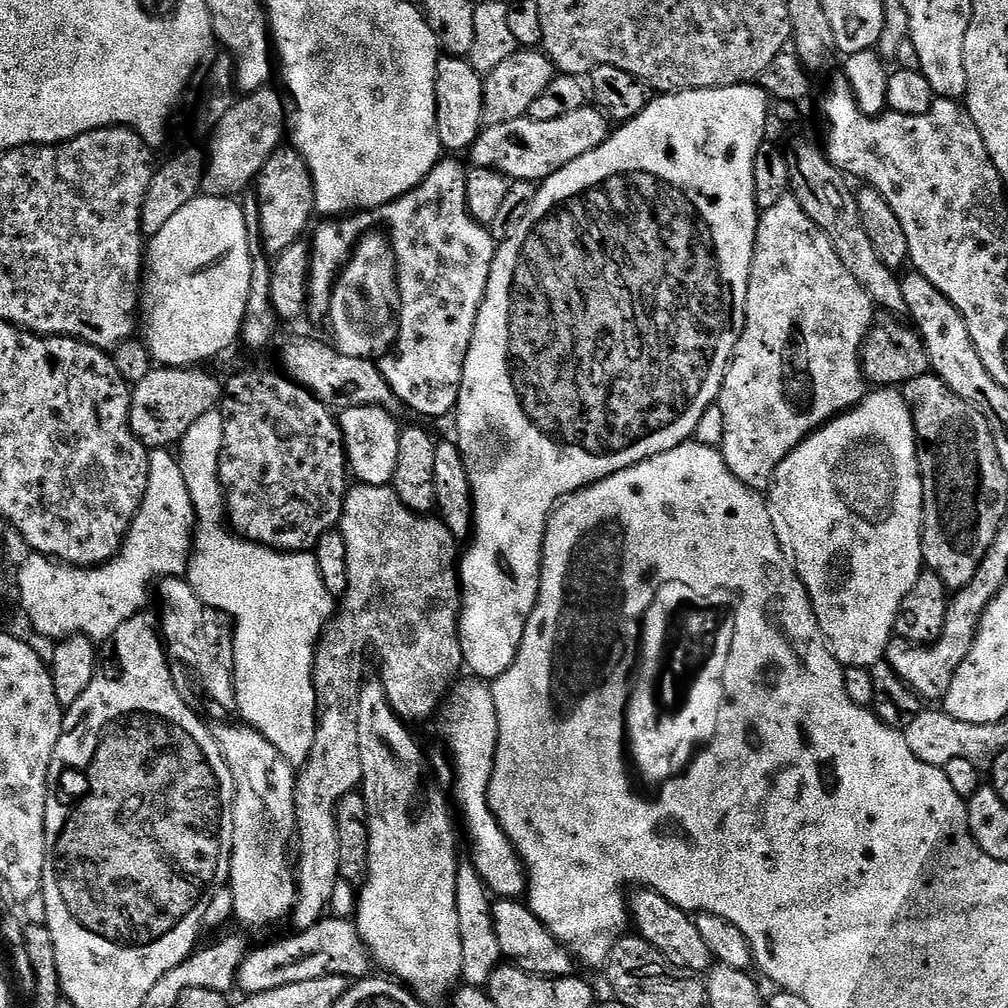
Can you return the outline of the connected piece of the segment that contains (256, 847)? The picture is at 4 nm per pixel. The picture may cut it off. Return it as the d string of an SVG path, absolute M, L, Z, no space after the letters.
M232 724L215 725L214 735L216 744L220 748L222 758L226 762L226 766L230 770L230 774L234 778L234 788L236 790L236 800L232 804L232 821L234 822L234 834L232 835L232 861L230 862L230 870L228 871L228 884L232 889L232 910L235 919L240 920L244 925L252 928L260 928L274 924L282 919L286 920L292 913L292 909L296 907L296 874L294 871L294 860L286 856L288 852L288 844L290 840L295 841L298 833L296 830L296 777L293 765L285 760L284 755L267 740L267 738L257 732L254 728L247 726L239 726L235 728Z

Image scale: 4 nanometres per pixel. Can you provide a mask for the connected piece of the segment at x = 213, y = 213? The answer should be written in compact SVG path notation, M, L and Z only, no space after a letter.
M201 194L186 206L182 206L182 210L178 210L178 214L174 214L174 218L170 218L170 222L166 222L166 226L162 226L162 230L158 230L158 234L151 237L150 243L147 245L146 283L142 288L142 328L145 328L142 339L148 345L148 353L152 355L153 361L157 365L169 368L200 366L205 363L203 360L212 360L219 352L226 351L235 340L237 343L240 336L240 327L246 314L246 298L250 294L254 249L248 245L250 226L244 217L243 207L236 203L235 199L227 196L205 196Z

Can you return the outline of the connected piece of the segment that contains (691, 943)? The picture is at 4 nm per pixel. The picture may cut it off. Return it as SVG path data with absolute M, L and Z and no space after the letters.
M636 890L627 897L626 907L630 913L630 924L635 935L645 940L658 954L662 954L676 968L689 974L704 974L713 967L714 957L710 946L698 934L698 926L695 919L689 913L683 912L678 906L674 906L662 894L651 890Z

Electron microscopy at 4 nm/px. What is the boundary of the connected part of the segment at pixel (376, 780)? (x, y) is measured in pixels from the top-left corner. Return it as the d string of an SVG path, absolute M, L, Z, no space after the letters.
M379 678L365 679L360 686L360 702L356 710L356 729L360 739L360 761L362 762L362 795L368 804L368 833L370 834L370 850L368 851L368 876L364 879L359 889L360 901L356 904L356 916L354 923L368 955L380 968L385 968L389 977L395 978L399 983L407 986L414 993L417 1000L425 1005L436 1004L439 1000L447 1001L450 993L462 980L462 938L458 930L458 906L456 905L456 828L452 825L452 816L444 805L440 796L427 796L420 792L420 783L424 780L424 768L426 772L426 756L420 753L414 737L408 733L409 725L396 715L396 711L390 706L386 698L384 683Z

